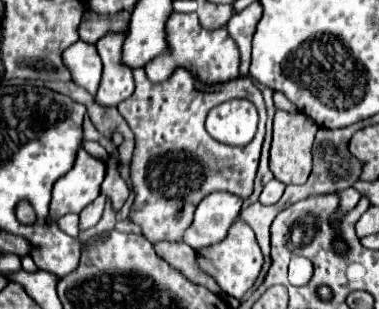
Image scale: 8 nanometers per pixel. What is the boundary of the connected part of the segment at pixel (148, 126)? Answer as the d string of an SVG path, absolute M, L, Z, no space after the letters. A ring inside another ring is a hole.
M134 68L134 80L134 94L118 106L136 136L136 148L130 162L130 184L136 198L130 210L130 220L140 226L142 234L152 244L182 242L184 230L192 224L194 210L202 198L218 190L226 190L240 198L252 194L264 142L266 106L260 90L248 76L222 84L204 84L194 78L190 70L176 68L168 80L154 84L148 80L144 68ZM230 98L250 98L258 110L258 132L246 146L222 144L204 128L208 112ZM178 210L184 210L184 218L176 218Z

